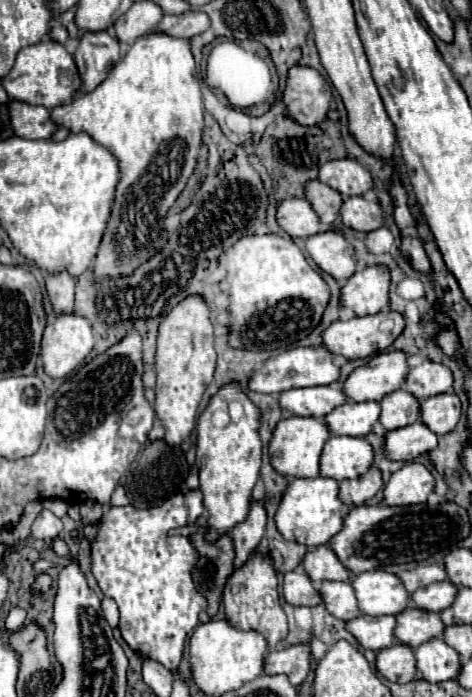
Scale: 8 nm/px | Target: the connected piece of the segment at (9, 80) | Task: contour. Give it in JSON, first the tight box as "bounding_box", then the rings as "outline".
{"bounding_box":[4,40,82,110],"outline":[[[42,40],[18,52],[10,74],[4,78],[4,88],[8,96],[14,100],[20,100],[26,104],[42,104],[44,108],[52,110],[56,106],[72,102],[74,96],[80,94],[82,80],[80,80],[80,72],[76,68],[74,56],[60,42]]]}

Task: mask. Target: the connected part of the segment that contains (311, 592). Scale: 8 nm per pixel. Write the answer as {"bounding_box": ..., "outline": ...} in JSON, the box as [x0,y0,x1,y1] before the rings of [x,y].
{"bounding_box":[284,572,322,606],"outline":[[[288,572],[284,576],[284,598],[292,606],[316,606],[322,602],[320,592],[314,588],[312,580],[304,572]]]}

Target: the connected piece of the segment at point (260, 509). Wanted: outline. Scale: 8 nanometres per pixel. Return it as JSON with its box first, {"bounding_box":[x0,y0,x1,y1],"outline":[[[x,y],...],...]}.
{"bounding_box":[232,500,266,568],"outline":[[[264,500],[252,502],[248,518],[232,528],[232,540],[236,548],[236,560],[234,560],[236,568],[242,566],[248,560],[248,556],[258,548],[264,534],[264,526],[266,526]]]}

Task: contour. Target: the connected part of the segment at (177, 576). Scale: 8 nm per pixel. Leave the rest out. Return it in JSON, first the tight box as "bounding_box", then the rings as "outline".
{"bounding_box":[92,490,208,670],"outline":[[[190,490],[188,494],[174,494],[162,506],[136,510],[136,506],[110,506],[100,522],[96,538],[92,540],[92,574],[104,592],[114,598],[120,608],[120,632],[126,644],[142,658],[152,658],[168,670],[176,670],[182,662],[184,644],[188,634],[198,626],[198,614],[208,606],[204,594],[196,590],[192,570],[196,568],[196,548],[184,536],[170,536],[172,528],[194,524],[204,512],[204,494]]]}

